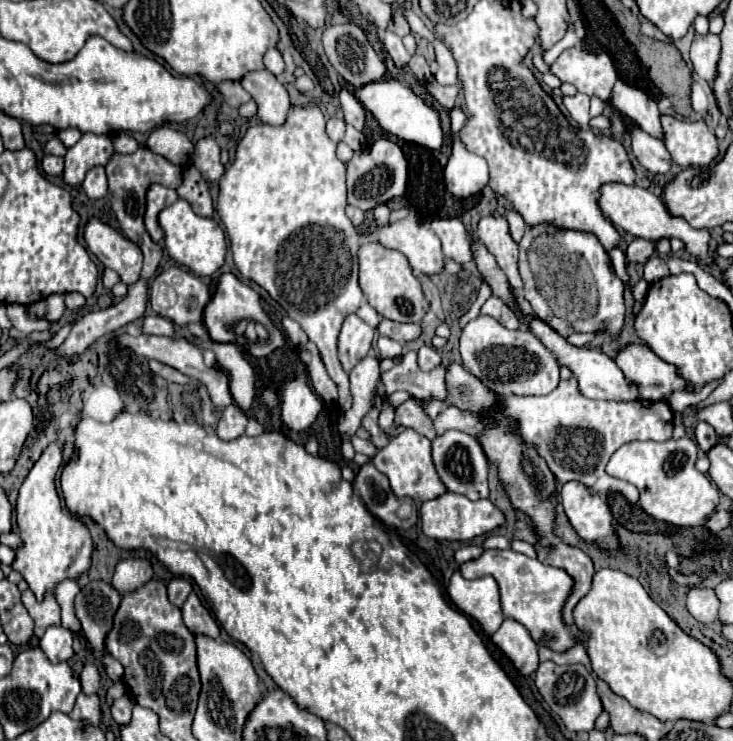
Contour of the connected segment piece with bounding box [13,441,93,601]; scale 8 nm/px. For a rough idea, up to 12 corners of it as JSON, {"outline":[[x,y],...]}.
{"outline":[[55,441],[25,477],[13,569],[39,601],[91,565],[93,541],[63,509]]}

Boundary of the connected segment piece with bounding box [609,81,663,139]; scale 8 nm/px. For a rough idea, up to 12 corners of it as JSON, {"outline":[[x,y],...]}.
{"outline":[[617,81],[609,103],[651,137],[663,139],[657,103]]}

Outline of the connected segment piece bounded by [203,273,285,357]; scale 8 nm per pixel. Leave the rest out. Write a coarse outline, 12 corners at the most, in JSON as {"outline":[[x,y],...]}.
{"outline":[[223,273],[203,321],[217,343],[239,343],[233,325],[263,323],[271,343],[243,345],[265,357],[285,343],[261,297],[233,273]]}

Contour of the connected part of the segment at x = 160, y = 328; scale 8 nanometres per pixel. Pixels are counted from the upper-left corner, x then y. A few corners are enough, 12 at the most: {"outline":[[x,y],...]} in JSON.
{"outline":[[159,315],[143,317],[143,333],[171,337],[175,327]]}

